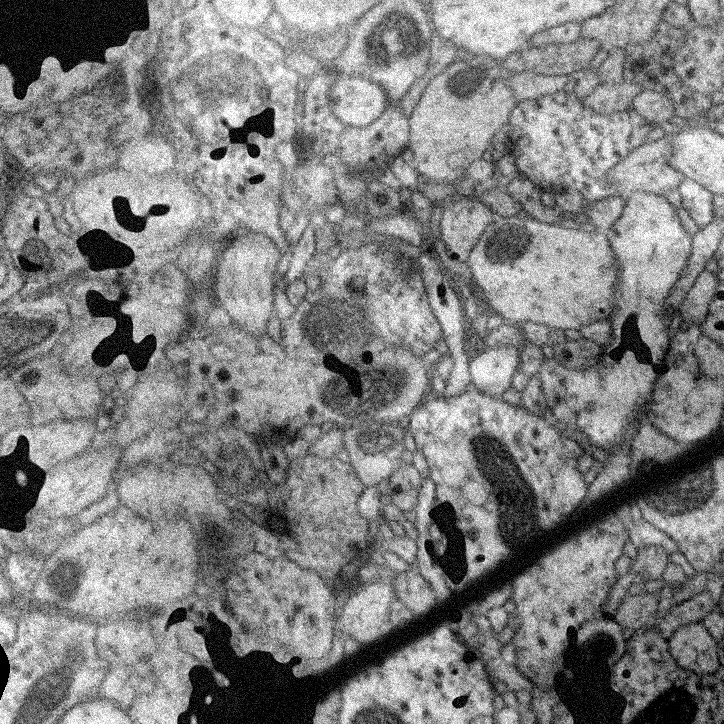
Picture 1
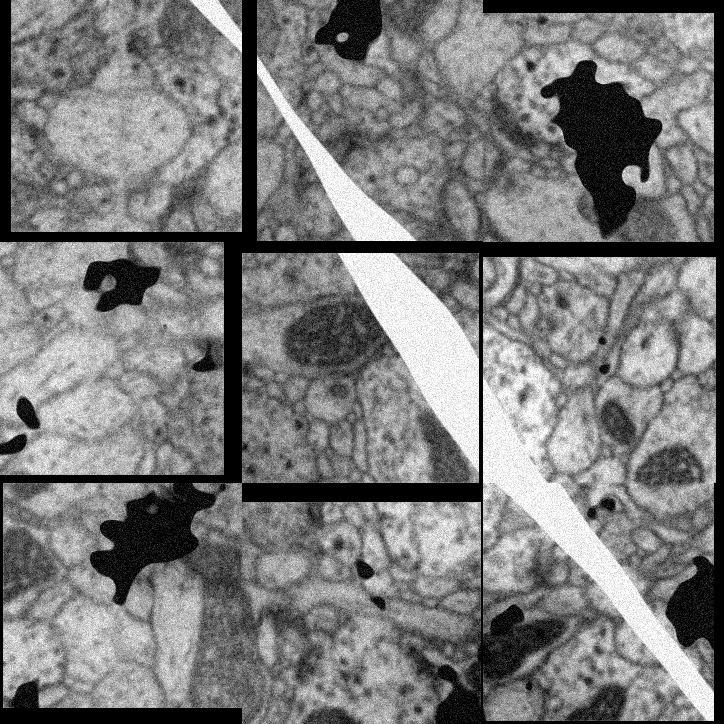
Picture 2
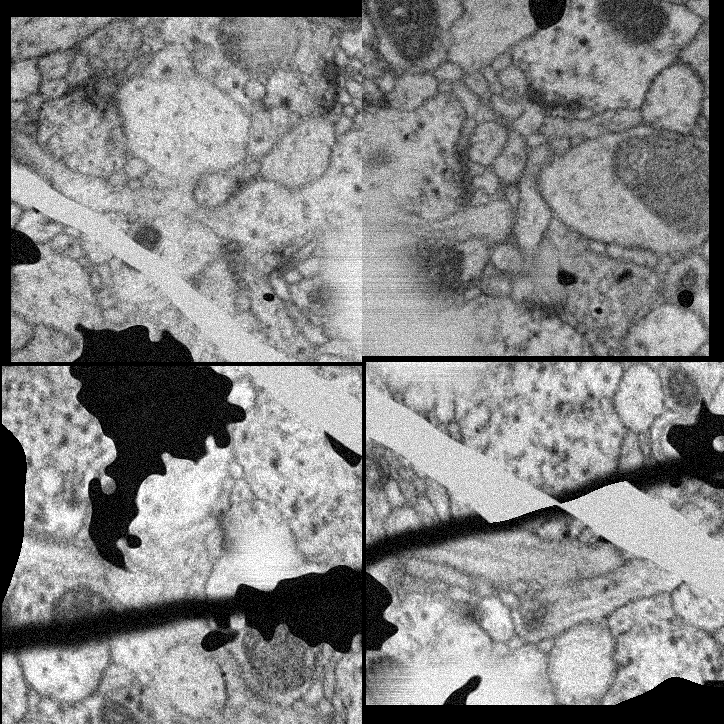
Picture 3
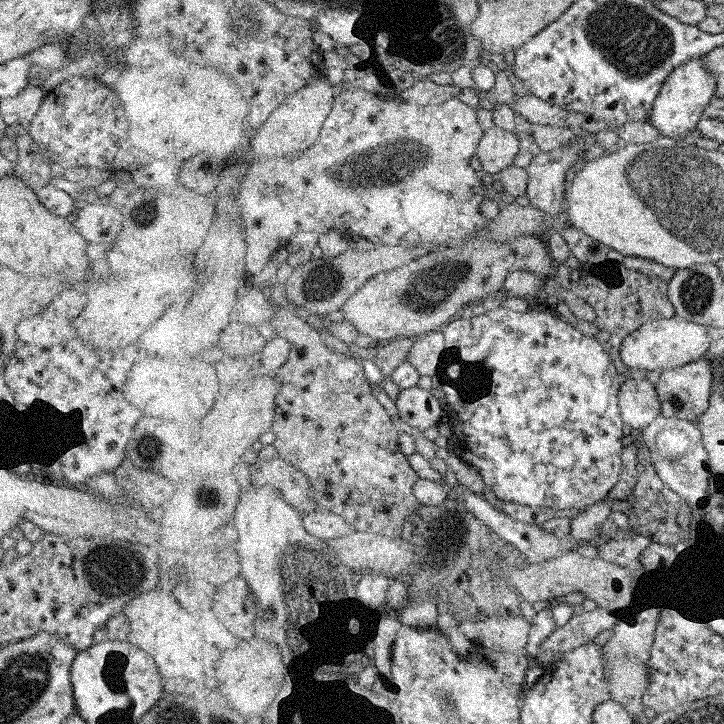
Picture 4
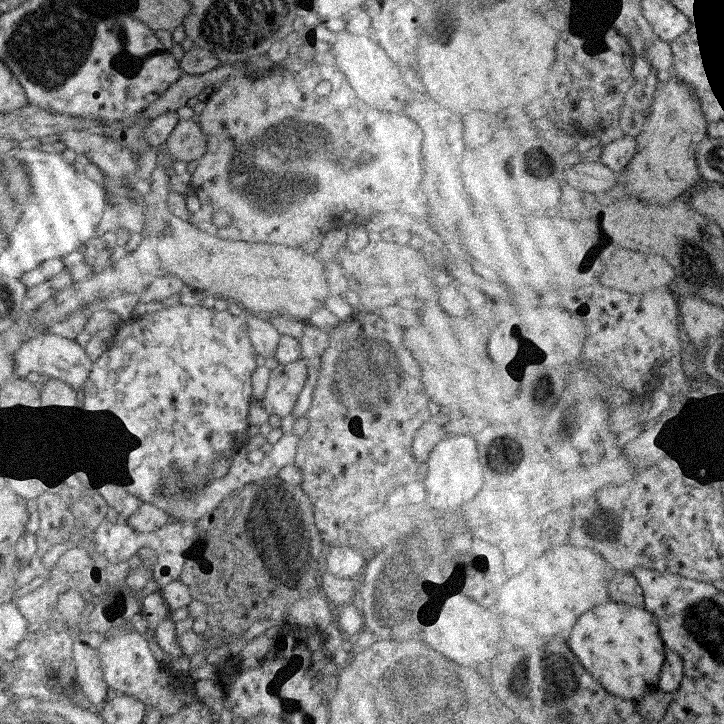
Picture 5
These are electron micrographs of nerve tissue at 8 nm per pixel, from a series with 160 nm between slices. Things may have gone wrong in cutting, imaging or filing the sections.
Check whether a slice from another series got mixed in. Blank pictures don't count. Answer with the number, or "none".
none

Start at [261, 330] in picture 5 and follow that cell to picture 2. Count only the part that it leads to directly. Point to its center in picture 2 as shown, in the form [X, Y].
[331, 400]

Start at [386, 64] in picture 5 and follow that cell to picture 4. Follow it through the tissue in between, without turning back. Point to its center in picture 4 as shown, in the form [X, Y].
[297, 125]

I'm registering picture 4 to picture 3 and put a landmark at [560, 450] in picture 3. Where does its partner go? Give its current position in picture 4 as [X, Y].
[555, 452]

